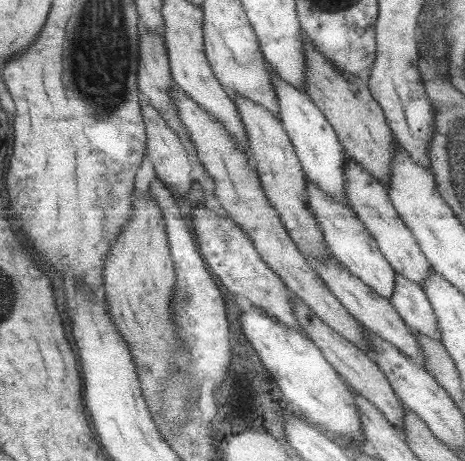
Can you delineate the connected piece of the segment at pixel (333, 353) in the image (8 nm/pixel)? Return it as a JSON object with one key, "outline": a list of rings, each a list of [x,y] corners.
{"outline":[[[291,291],[291,298],[294,299],[297,312],[297,318],[301,320],[303,328],[307,330],[307,335],[316,342],[322,349],[322,352],[331,362],[336,370],[345,379],[346,383],[361,397],[367,398],[371,401],[377,409],[380,409],[384,417],[394,425],[398,430],[403,429],[406,407],[400,400],[400,397],[393,391],[387,376],[383,374],[383,370],[379,368],[379,364],[374,359],[367,355],[366,351],[359,349],[353,342],[349,342],[345,337],[336,331],[332,326],[327,325],[326,322],[319,317],[319,314],[313,310],[307,303],[300,299],[297,293]]]}

